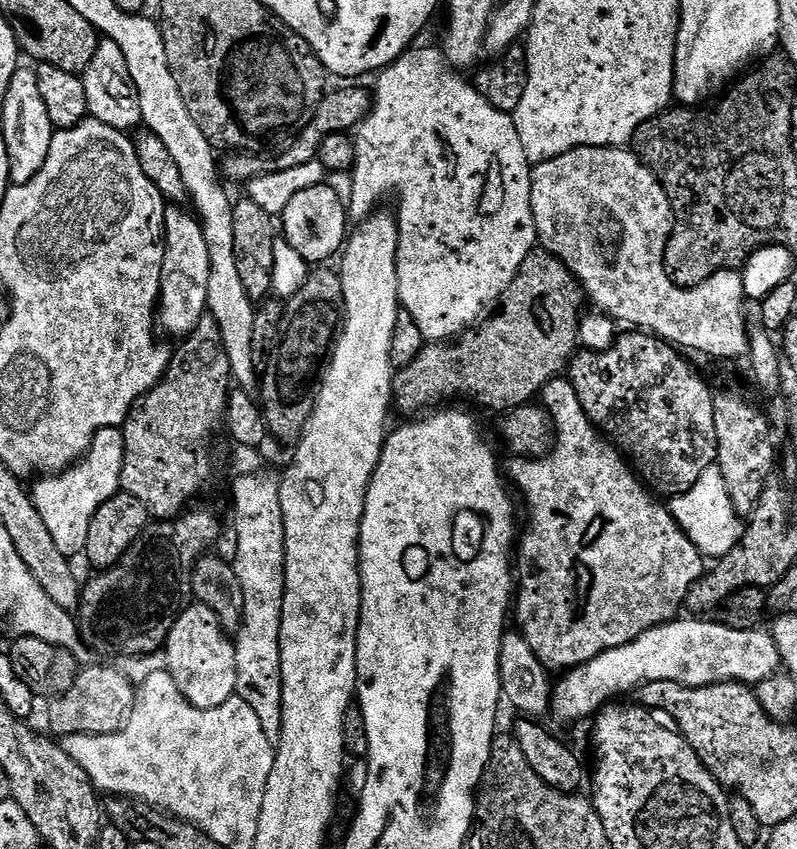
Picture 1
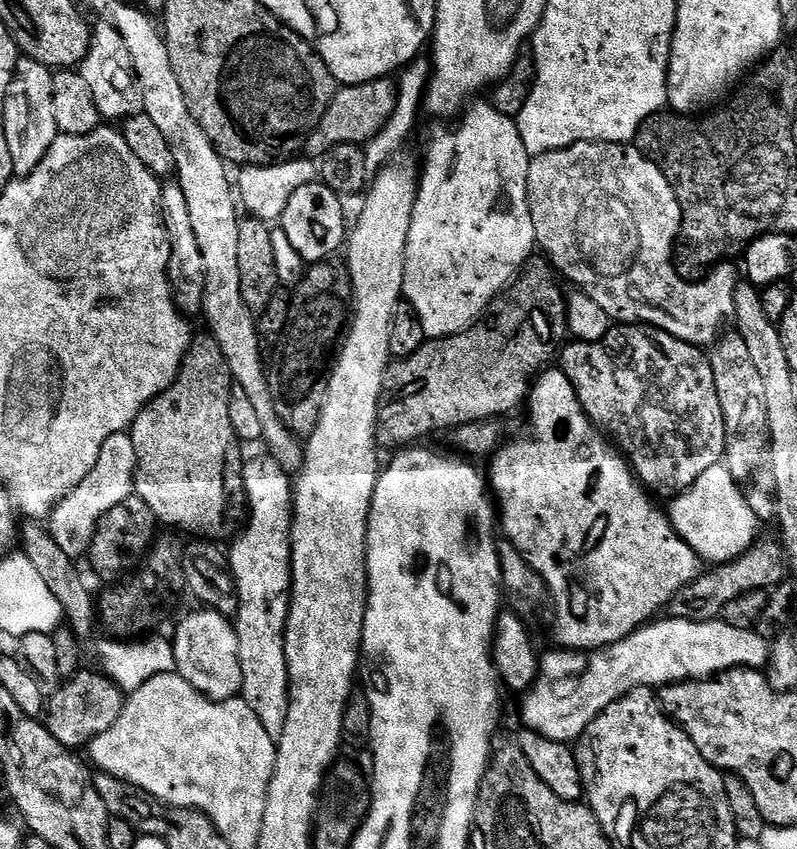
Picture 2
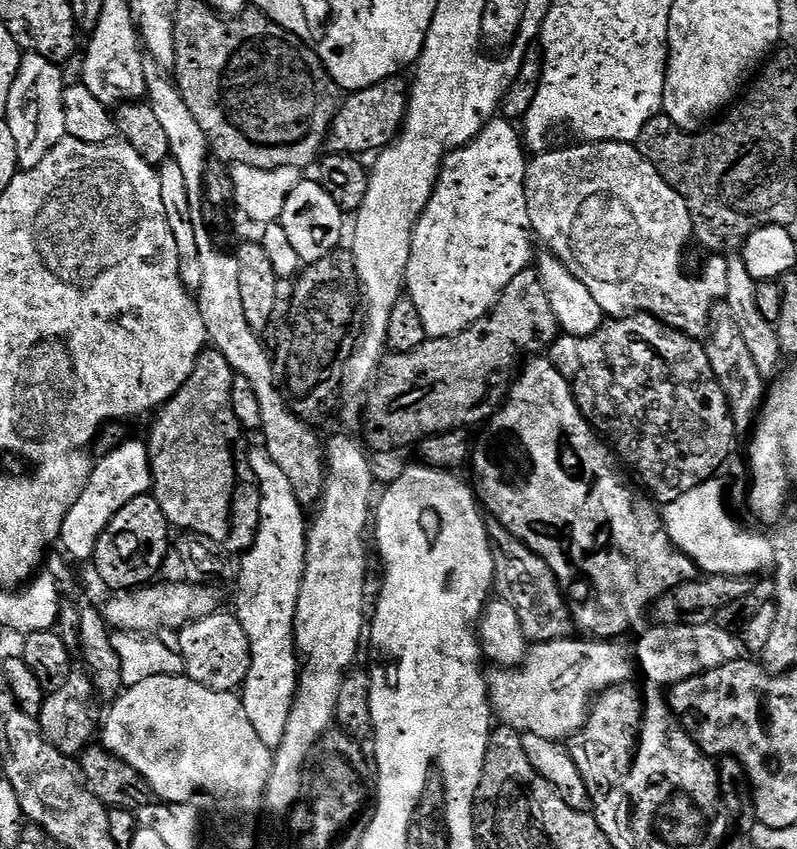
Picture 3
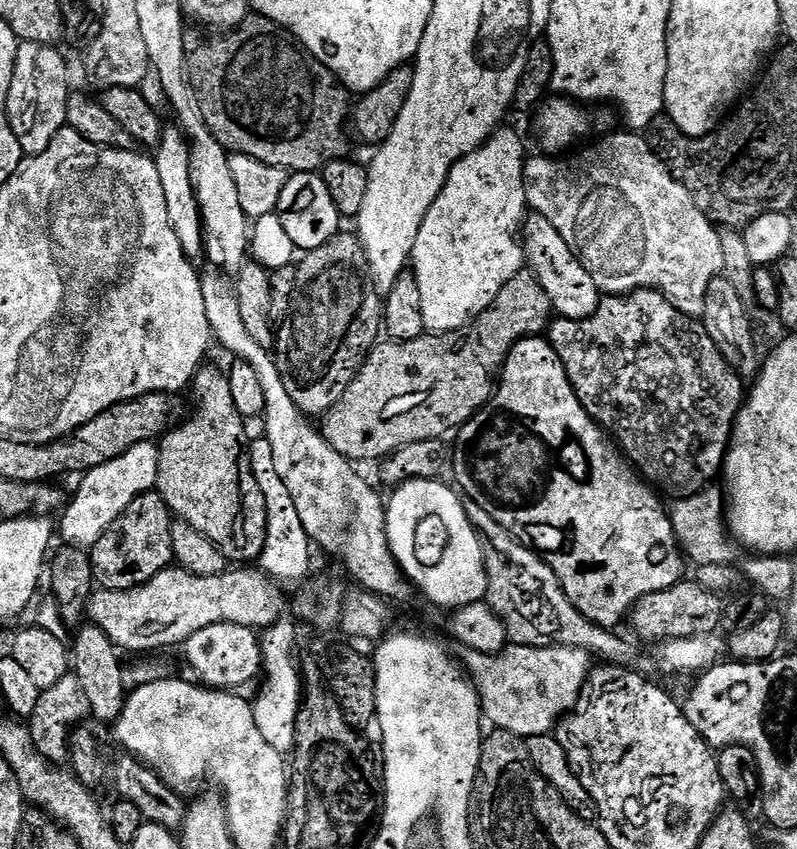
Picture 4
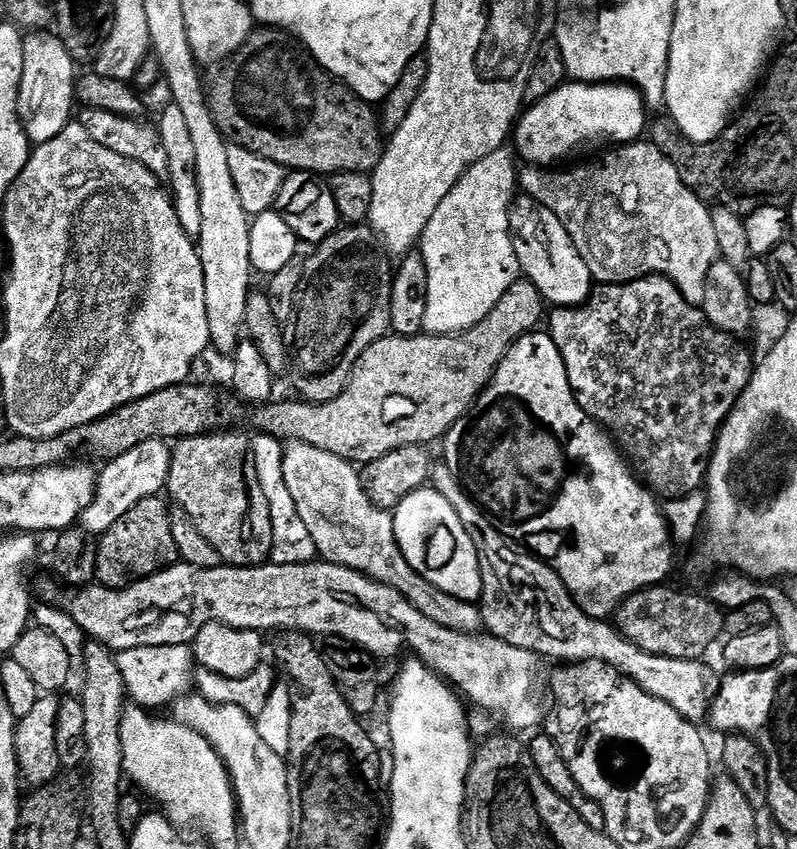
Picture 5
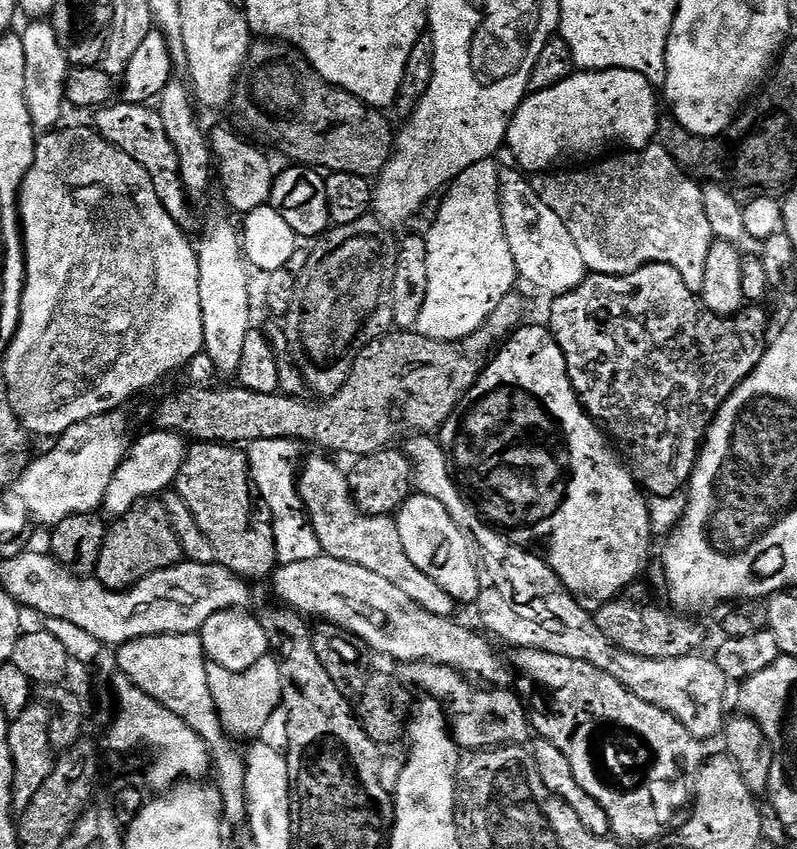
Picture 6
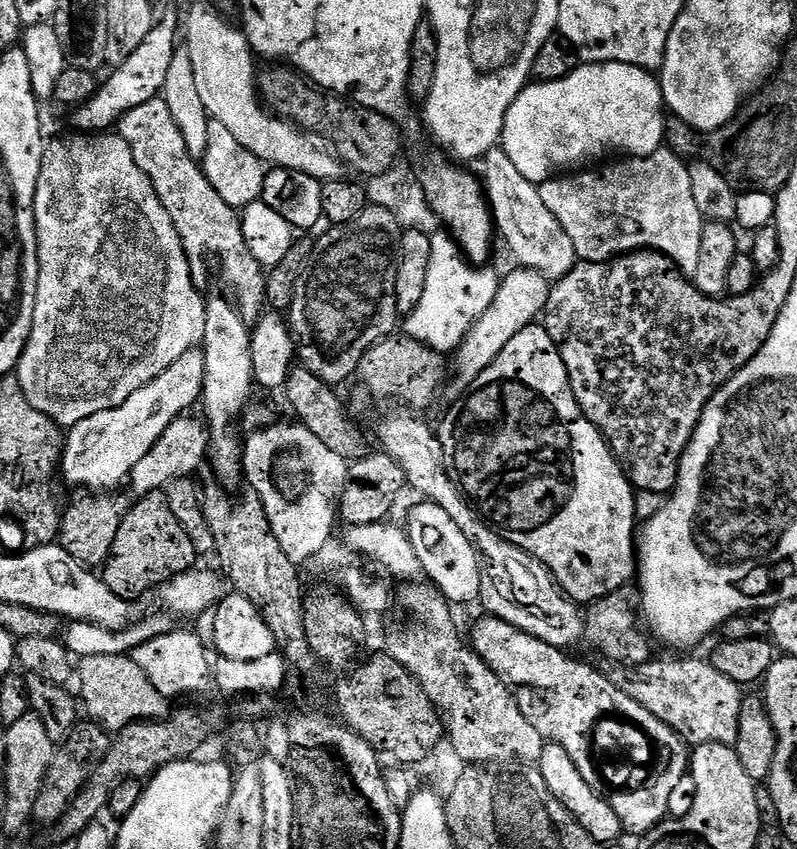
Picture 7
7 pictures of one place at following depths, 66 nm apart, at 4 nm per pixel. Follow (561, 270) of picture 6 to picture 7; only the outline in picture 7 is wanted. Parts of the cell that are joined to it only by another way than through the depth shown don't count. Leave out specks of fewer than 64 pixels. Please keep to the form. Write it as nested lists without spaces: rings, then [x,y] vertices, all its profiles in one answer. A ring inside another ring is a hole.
[[[502,148],[488,151],[482,162],[486,164],[482,180],[492,210],[494,228],[499,239],[501,236],[508,243],[509,250],[516,255],[515,263],[521,268],[536,271],[538,276],[544,276],[549,282],[570,274],[570,270],[578,263],[574,242],[566,238],[566,230],[562,230],[558,218],[546,210],[546,202],[542,202],[539,187],[523,178]]]

